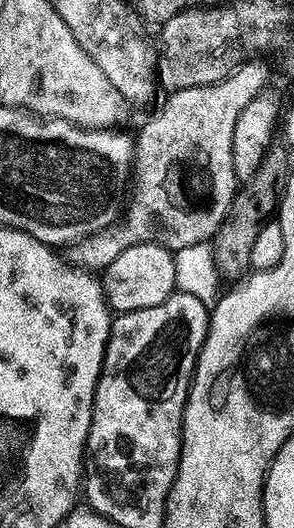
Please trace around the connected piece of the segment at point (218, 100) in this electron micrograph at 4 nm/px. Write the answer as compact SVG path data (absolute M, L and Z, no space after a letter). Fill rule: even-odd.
M249 61L237 67L222 81L201 87L181 87L175 90L168 108L150 120L134 139L130 198L122 218L87 239L67 248L69 264L93 273L112 264L118 253L126 253L139 243L157 243L175 253L187 246L208 243L222 225L238 190L234 169L234 125L242 109L265 88L268 67L264 61ZM176 163L189 163L208 174L212 196L205 207L195 211L178 184L172 183Z

